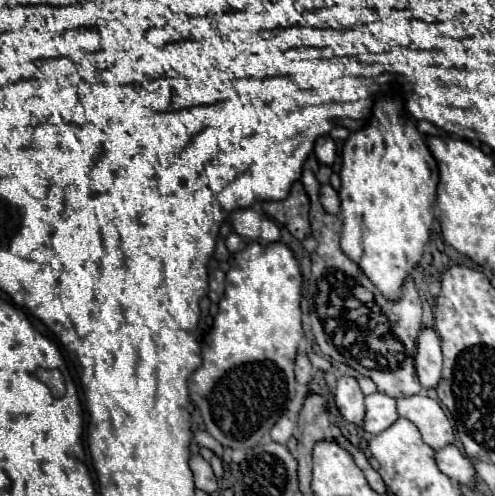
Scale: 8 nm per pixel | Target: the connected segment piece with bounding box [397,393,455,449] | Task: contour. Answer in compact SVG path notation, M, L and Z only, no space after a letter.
M423 393L399 397L397 413L409 419L419 429L423 441L433 449L441 449L443 445L449 445L455 439L453 427L441 405Z

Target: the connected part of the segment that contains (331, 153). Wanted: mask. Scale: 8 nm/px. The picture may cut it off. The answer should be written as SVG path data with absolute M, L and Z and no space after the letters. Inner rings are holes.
M329 135L319 137L319 141L315 143L315 157L323 165L331 167L334 164L336 159L336 143Z

